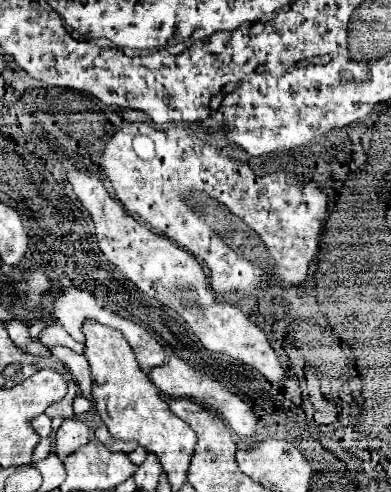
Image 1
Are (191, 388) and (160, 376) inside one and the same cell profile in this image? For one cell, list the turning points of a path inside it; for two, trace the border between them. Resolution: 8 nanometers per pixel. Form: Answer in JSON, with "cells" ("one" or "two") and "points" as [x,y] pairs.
{"cells":"one","points":[[176,382]]}

